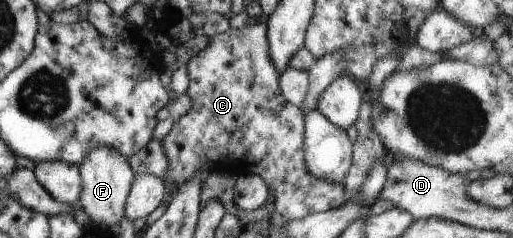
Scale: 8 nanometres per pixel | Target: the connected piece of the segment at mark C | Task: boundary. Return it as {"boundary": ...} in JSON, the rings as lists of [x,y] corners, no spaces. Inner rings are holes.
{"boundary":[[[264,17],[253,25],[229,27],[213,35],[185,67],[189,75],[185,93],[191,107],[174,119],[167,135],[159,141],[167,157],[164,186],[174,183],[177,191],[179,185],[193,177],[199,165],[207,163],[211,172],[259,175],[273,195],[273,211],[289,221],[341,207],[346,202],[341,184],[315,179],[305,169],[301,107],[285,101],[279,91],[279,73],[269,59]]]}

